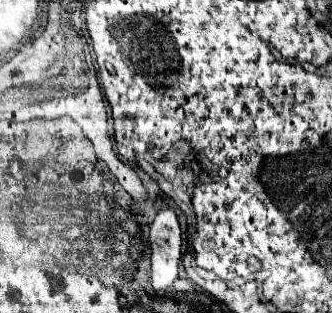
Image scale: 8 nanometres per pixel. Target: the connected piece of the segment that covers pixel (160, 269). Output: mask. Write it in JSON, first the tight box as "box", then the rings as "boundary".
{"box":[150,208,182,290],"boundary":[[[164,208],[156,214],[150,228],[152,248],[152,286],[154,290],[166,290],[178,278],[182,230],[172,208]]]}

